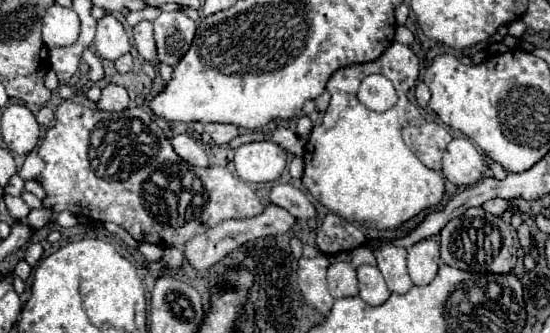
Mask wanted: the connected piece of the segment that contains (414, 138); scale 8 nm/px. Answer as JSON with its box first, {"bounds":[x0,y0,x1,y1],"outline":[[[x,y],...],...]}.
{"bounds":[403,123,453,171],"outline":[[[423,123],[419,127],[405,127],[403,141],[419,157],[419,161],[433,169],[441,171],[441,155],[453,137],[449,131],[437,123]]]}

